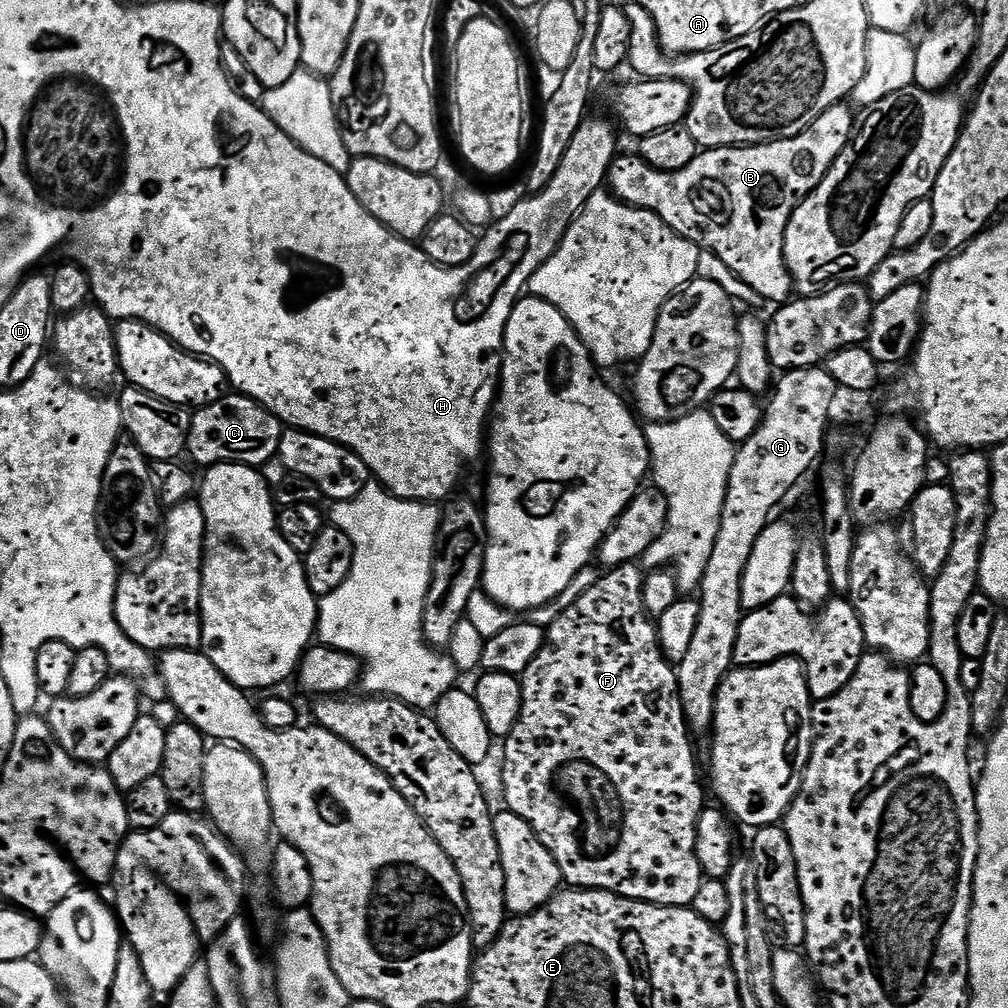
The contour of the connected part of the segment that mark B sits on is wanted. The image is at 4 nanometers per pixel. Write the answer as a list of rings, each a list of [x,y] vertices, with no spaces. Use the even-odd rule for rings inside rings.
[[[844,102],[830,106],[826,114],[819,116],[802,134],[794,134],[794,138],[701,151],[694,162],[690,162],[690,166],[677,172],[659,172],[639,154],[620,154],[612,162],[606,184],[611,195],[622,203],[632,208],[656,212],[658,218],[662,218],[662,222],[670,226],[670,230],[674,230],[699,249],[718,254],[718,258],[722,258],[722,262],[726,262],[726,266],[730,266],[730,270],[734,270],[734,274],[742,278],[742,282],[746,282],[746,286],[750,286],[750,290],[754,290],[761,301],[769,300],[772,306],[783,306],[794,296],[792,275],[784,257],[786,226],[801,200],[819,186],[838,154],[842,154],[842,150],[852,139],[854,124],[852,128],[851,110],[853,111]]]

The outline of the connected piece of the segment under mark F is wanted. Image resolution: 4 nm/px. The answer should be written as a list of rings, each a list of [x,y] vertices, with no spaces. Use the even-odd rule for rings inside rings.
[[[639,563],[619,564],[616,568],[609,568],[601,575],[598,582],[594,582],[594,586],[590,586],[590,590],[586,590],[586,594],[582,594],[580,598],[569,609],[567,609],[554,623],[547,627],[545,635],[545,643],[542,650],[539,651],[534,658],[534,662],[527,667],[522,673],[520,681],[524,690],[524,700],[522,706],[522,714],[514,730],[508,737],[504,748],[504,800],[507,811],[518,814],[526,823],[532,825],[533,830],[538,834],[538,838],[544,841],[544,845],[552,851],[552,857],[558,862],[561,877],[565,881],[568,880],[573,889],[577,888],[596,888],[599,892],[613,892],[619,896],[625,896],[631,900],[641,900],[647,904],[661,904],[667,908],[686,908],[692,905],[694,898],[698,898],[698,890],[702,890],[705,882],[704,871],[698,862],[698,854],[696,853],[696,827],[698,826],[698,818],[704,812],[706,801],[704,801],[704,788],[700,785],[700,772],[696,769],[696,752],[692,749],[694,737],[688,726],[688,719],[684,713],[682,706],[682,698],[680,697],[680,679],[677,669],[671,664],[664,651],[660,646],[660,636],[658,624],[644,605],[644,582],[646,572]]]

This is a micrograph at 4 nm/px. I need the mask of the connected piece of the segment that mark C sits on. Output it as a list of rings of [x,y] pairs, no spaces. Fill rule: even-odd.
[[[225,394],[218,402],[192,412],[187,455],[196,464],[250,464],[261,466],[280,451],[285,425],[270,410],[249,396]]]

